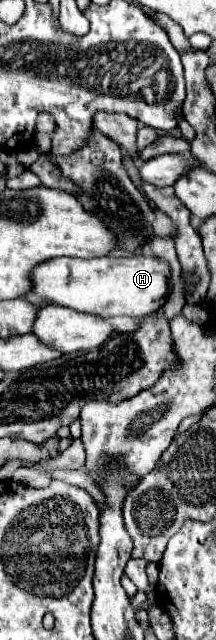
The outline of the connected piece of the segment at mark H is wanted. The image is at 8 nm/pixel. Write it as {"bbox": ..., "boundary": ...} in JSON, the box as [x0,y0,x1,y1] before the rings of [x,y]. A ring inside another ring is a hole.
{"bbox":[34,256,170,318],"boundary":[[[156,256],[128,258],[52,258],[34,268],[34,294],[80,312],[102,318],[132,316],[144,318],[164,308],[170,298],[170,266]]]}

